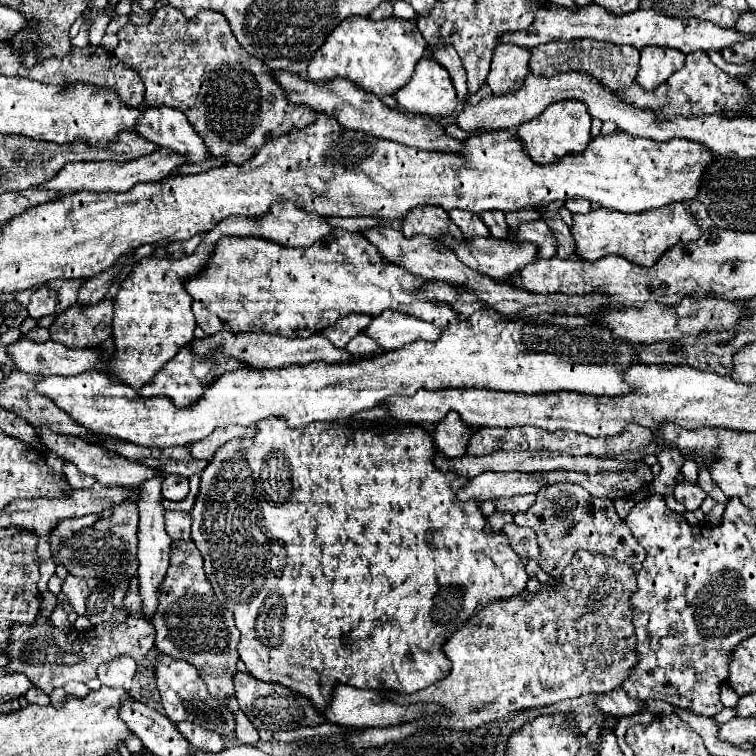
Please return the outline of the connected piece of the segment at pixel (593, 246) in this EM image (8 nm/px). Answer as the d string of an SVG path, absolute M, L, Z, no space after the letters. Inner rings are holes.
M688 201L670 203L660 209L650 209L642 213L620 213L614 209L592 209L586 215L574 215L572 237L576 241L576 251L586 261L598 261L606 255L624 257L636 265L656 263L672 245L696 241L704 231L698 225L696 215L690 211Z

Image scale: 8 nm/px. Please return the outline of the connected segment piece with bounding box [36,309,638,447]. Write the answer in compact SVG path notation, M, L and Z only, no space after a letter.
M480 309L458 327L446 327L438 341L414 341L402 349L384 351L370 359L350 359L346 363L322 363L282 367L278 371L236 369L218 377L202 399L190 407L174 407L166 397L140 397L126 383L110 383L100 371L82 373L76 377L42 377L36 383L36 391L52 399L62 411L66 411L76 423L84 425L96 435L136 443L142 447L178 447L204 439L216 427L244 425L250 427L264 417L286 417L290 427L306 427L314 421L346 421L354 413L372 409L384 403L392 395L414 395L418 389L448 389L448 387L484 387L516 393L544 393L544 391L576 391L586 395L626 395L630 385L624 383L622 371L630 367L638 357L626 343L614 343L610 331L598 331L590 325L590 315L560 315L540 313L530 319L504 319L496 311Z

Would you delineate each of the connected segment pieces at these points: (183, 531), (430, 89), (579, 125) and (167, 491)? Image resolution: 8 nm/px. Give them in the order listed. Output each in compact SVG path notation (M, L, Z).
M166 511L166 531L172 539L190 539L190 515L184 511Z
M424 57L416 71L396 95L398 107L422 115L448 115L456 109L458 99L448 71L432 57Z
M568 99L568 101L558 101L550 107L546 107L536 119L522 123L516 133L518 137L524 141L524 151L540 165L548 165L554 163L558 159L562 159L568 153L580 153L586 149L586 145L590 143L590 113L586 109L586 105L582 101L576 99Z
M166 475L162 483L162 495L168 501L182 501L188 495L188 479L180 475Z

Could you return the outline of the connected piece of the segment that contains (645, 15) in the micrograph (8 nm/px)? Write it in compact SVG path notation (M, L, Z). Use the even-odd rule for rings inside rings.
M554 3L542 7L538 11L534 23L530 29L524 31L510 31L498 37L498 43L514 43L518 47L536 47L542 43L550 41L570 41L570 39L600 39L600 41L610 41L610 43L620 43L620 45L632 45L636 49L642 49L646 45L658 45L658 47L672 47L682 53L692 53L692 51L722 51L724 47L730 47L736 41L750 39L752 35L742 35L734 29L722 29L710 21L698 21L698 19L674 19L674 17L664 17L656 11L650 9L636 9L626 15L610 15L604 7L598 5L586 5L578 13L572 13L566 7L558 7Z

